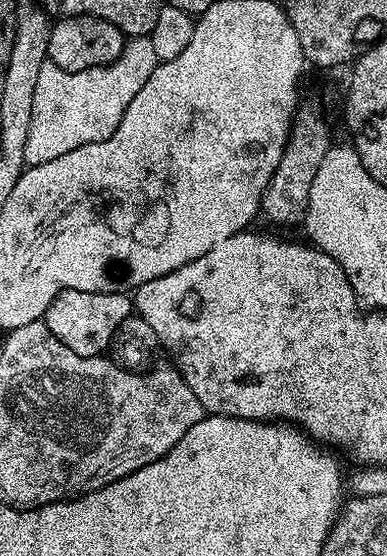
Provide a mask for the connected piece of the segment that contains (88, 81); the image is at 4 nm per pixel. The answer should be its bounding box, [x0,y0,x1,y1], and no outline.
[25,37,158,166]

